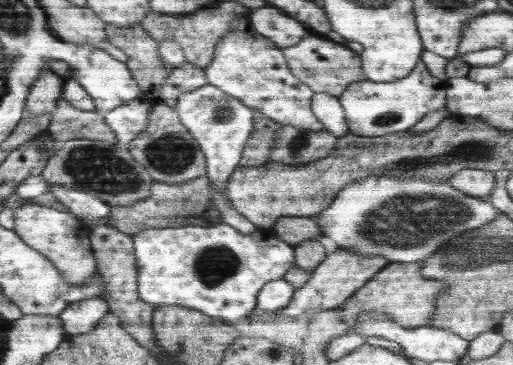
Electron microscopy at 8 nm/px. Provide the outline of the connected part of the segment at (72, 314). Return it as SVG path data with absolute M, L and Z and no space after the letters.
M92 298L70 304L59 317L66 334L79 336L91 332L99 320L108 314L107 303L101 298Z

